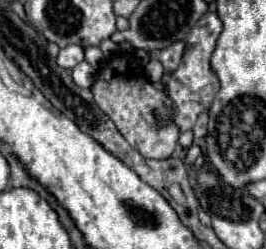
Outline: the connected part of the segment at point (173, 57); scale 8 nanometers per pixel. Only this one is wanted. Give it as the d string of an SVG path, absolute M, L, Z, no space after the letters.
M179 40L179 42L173 42L171 46L167 46L159 52L159 62L165 68L165 74L173 74L177 70L181 56L183 56L183 50L185 50L185 42Z

